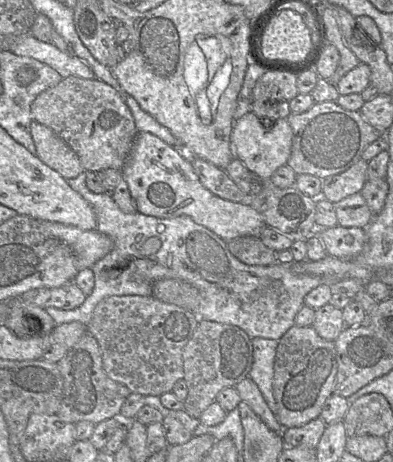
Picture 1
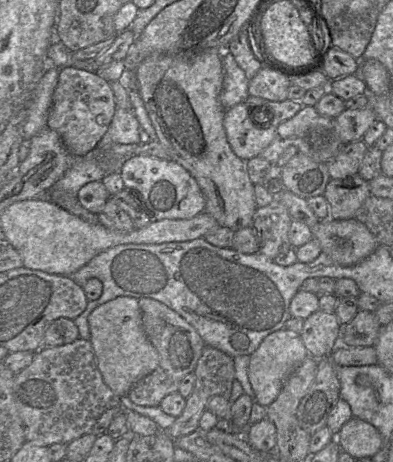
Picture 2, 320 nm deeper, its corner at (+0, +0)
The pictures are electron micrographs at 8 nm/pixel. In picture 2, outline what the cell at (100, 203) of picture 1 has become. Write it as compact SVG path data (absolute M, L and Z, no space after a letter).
M116 106L109 128L97 146L108 148L114 144L138 145L141 143L139 128L139 121L132 109L123 109Z

